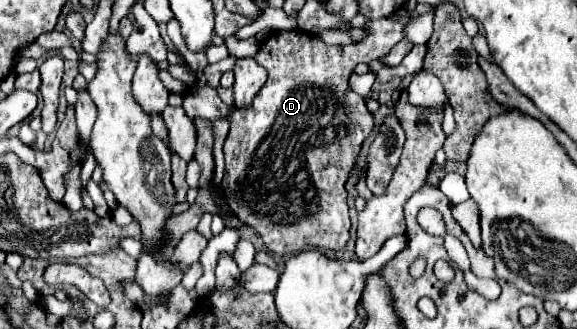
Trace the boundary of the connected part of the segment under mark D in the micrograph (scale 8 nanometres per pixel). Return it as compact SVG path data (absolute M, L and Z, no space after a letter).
M411 16L397 21L387 18L363 26L368 36L346 46L326 45L310 32L280 30L259 44L255 60L269 72L265 86L259 90L247 110L233 110L229 134L223 144L225 182L223 192L235 216L255 228L267 250L279 256L291 256L305 248L341 250L349 240L349 208L345 180L359 154L359 148L373 128L373 116L365 100L349 88L349 74L359 62L371 62L387 54L403 39L405 24Z

